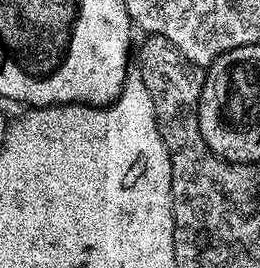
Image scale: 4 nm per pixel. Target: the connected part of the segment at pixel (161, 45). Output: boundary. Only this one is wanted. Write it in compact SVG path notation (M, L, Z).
M146 35L141 44L141 53L136 53L135 64L139 69L139 75L143 86L149 95L149 104L155 106L155 114L159 114L157 124L163 124L163 134L173 134L187 130L195 138L203 138L199 130L199 94L203 90L205 81L205 68L200 64L193 64L167 38L162 36Z

